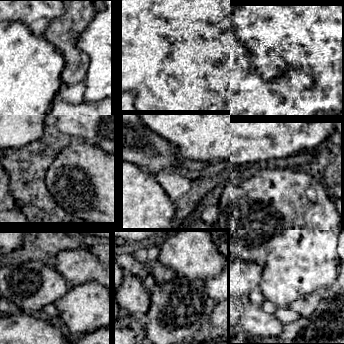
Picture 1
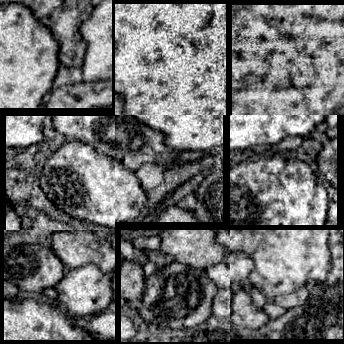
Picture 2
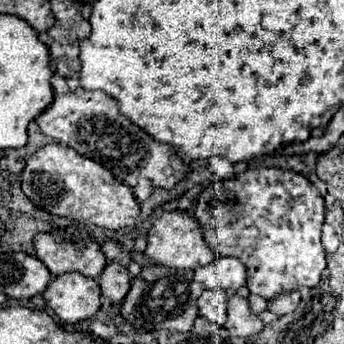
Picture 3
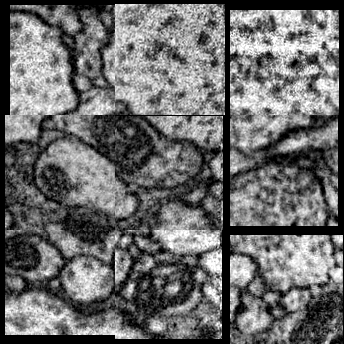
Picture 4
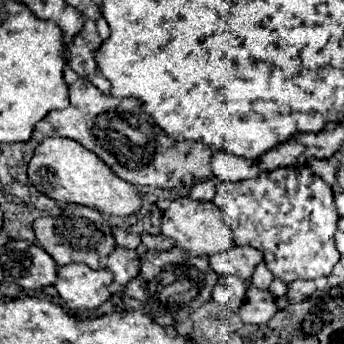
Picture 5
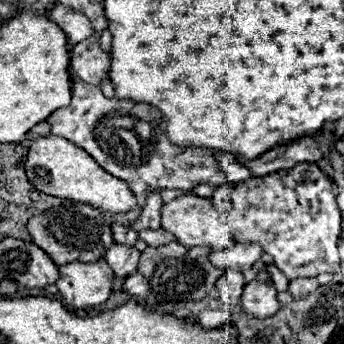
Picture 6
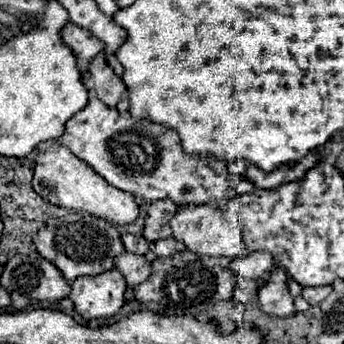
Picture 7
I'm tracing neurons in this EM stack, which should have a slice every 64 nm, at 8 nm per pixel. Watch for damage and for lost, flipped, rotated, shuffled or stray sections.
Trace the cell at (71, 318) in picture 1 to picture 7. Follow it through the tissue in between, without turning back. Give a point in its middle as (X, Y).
(100, 297)

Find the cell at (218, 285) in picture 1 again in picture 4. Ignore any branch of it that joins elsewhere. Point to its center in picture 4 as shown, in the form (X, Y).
(236, 270)

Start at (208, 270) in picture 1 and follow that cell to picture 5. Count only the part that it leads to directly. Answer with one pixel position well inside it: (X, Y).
(198, 228)

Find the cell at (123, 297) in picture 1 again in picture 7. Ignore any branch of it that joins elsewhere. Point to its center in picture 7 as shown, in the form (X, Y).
(136, 268)

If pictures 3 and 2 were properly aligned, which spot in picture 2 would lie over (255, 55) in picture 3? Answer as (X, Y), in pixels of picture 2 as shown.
(269, 56)

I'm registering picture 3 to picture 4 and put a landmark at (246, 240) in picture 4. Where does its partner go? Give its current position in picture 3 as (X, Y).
(238, 239)

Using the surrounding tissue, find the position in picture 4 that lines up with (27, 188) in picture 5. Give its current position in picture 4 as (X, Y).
(32, 188)

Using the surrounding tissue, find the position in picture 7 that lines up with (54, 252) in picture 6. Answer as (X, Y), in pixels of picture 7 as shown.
(66, 267)

